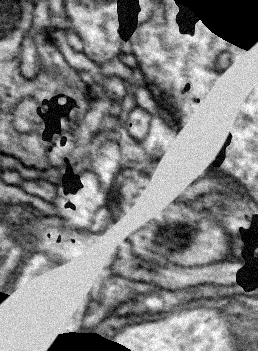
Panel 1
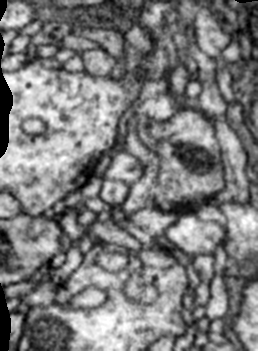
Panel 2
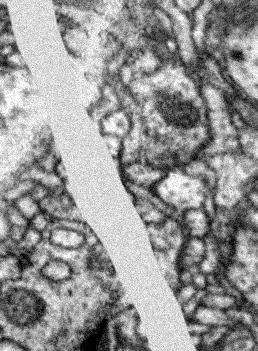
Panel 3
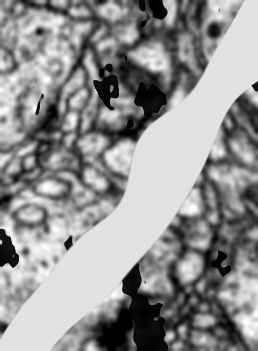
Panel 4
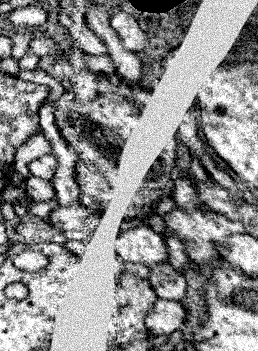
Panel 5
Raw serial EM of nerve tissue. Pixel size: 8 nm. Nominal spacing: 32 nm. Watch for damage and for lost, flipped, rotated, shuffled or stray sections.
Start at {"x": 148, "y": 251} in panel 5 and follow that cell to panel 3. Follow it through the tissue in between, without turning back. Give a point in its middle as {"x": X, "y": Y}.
{"x": 177, "y": 190}

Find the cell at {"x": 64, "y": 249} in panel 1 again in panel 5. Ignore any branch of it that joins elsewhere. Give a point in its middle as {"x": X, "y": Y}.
{"x": 194, "y": 228}

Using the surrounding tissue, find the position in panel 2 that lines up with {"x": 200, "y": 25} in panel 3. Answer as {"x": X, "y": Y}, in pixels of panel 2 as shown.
{"x": 225, "y": 68}

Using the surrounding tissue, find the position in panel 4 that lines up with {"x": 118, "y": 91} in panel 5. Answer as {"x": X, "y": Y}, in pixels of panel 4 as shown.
{"x": 158, "y": 31}

